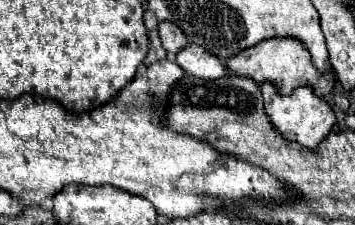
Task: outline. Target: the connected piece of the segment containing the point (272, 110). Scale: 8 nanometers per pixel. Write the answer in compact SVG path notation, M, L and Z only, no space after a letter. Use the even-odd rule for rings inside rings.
M266 82L262 86L262 96L264 96L264 110L266 110L274 130L278 134L282 134L286 140L294 140L294 142L302 144L304 148L316 148L326 138L326 132L330 132L336 122L336 116L334 116L334 110L330 108L330 104L326 100L322 100L320 96L316 96L306 86L296 88L290 96L282 96L282 94L276 94L276 88Z

